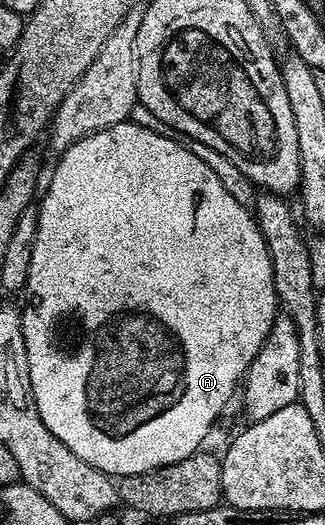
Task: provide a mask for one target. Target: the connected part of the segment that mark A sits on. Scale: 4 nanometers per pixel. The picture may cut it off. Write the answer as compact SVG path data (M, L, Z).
M131 120L91 133L59 154L57 161L60 162L48 181L44 202L38 205L40 218L26 286L28 306L23 306L20 315L38 415L49 431L58 435L58 439L78 455L78 459L86 459L90 467L113 478L129 477L178 463L178 459L186 459L203 446L200 444L207 439L216 416L223 411L232 392L235 389L237 392L238 382L247 374L270 327L276 322L278 302L272 260L262 231L249 206L238 203L238 199L222 187L222 179L218 179L198 155L175 139L147 130Z

